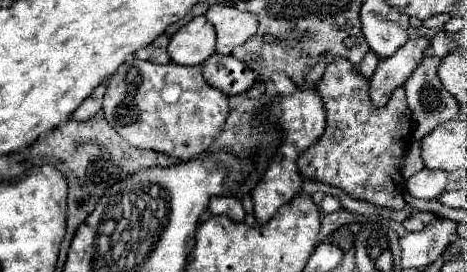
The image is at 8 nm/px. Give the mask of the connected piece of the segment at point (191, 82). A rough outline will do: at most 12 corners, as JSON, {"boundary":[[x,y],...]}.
{"boundary":[[130,57],[102,111],[130,145],[188,161],[228,97],[200,65]]}

